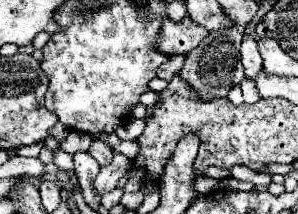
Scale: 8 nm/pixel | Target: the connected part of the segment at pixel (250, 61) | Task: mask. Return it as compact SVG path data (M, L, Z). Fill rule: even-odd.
M250 35L244 37L240 55L242 55L242 67L244 67L244 75L246 75L246 79L254 81L256 75L262 71L262 57L260 57L260 53L258 53L258 45L256 45L256 41L254 41Z

